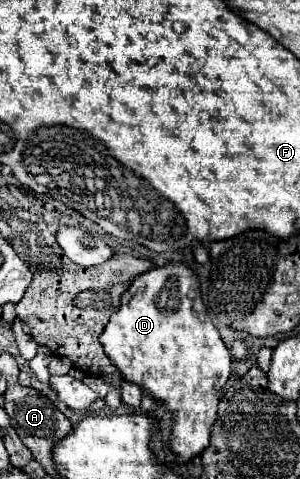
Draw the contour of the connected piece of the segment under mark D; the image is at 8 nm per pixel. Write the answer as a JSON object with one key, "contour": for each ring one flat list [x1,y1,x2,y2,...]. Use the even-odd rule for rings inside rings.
{"contour":[[167,261,163,267,151,267,151,271,137,275,129,289,121,295,119,311,111,315,99,341,105,347,107,357,123,373,123,379,139,385,175,411,175,423,171,425,171,447,179,461,189,461,185,457,199,455,209,445,209,429,217,419,221,387,231,373,231,355,203,305,199,277,195,271,187,263]]}

